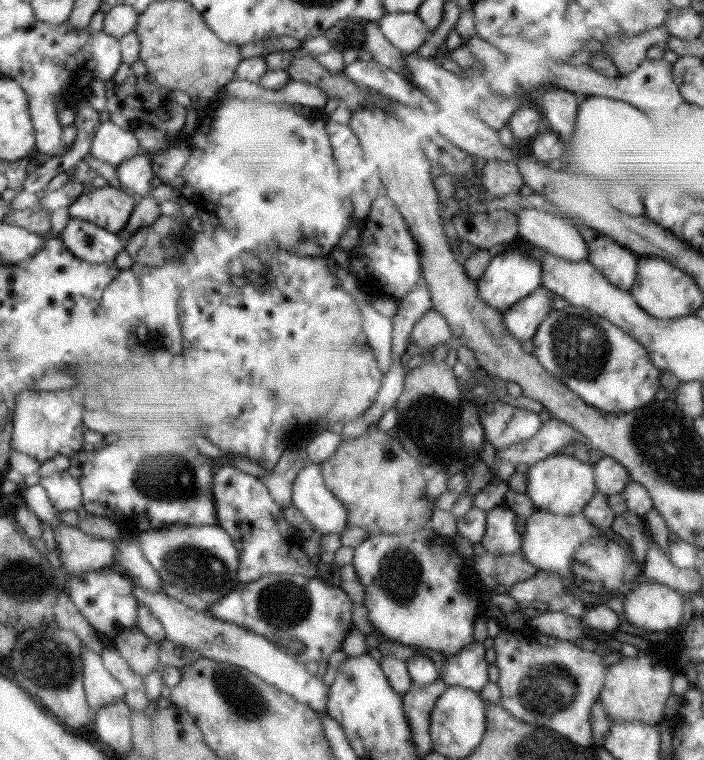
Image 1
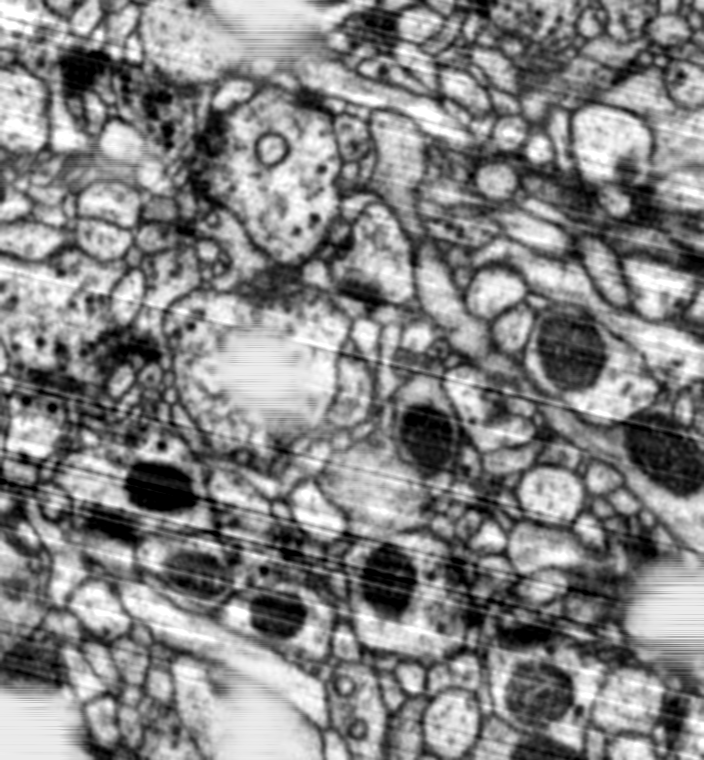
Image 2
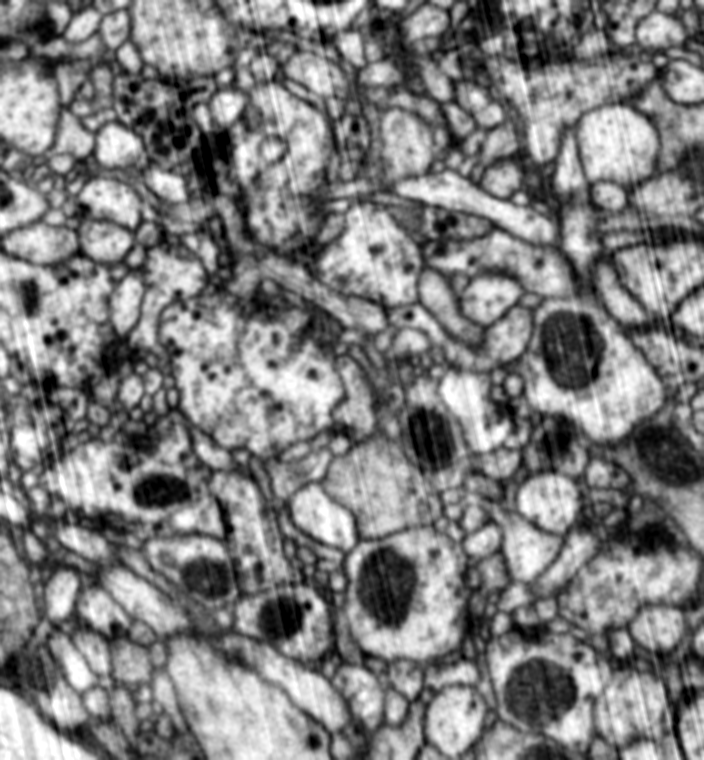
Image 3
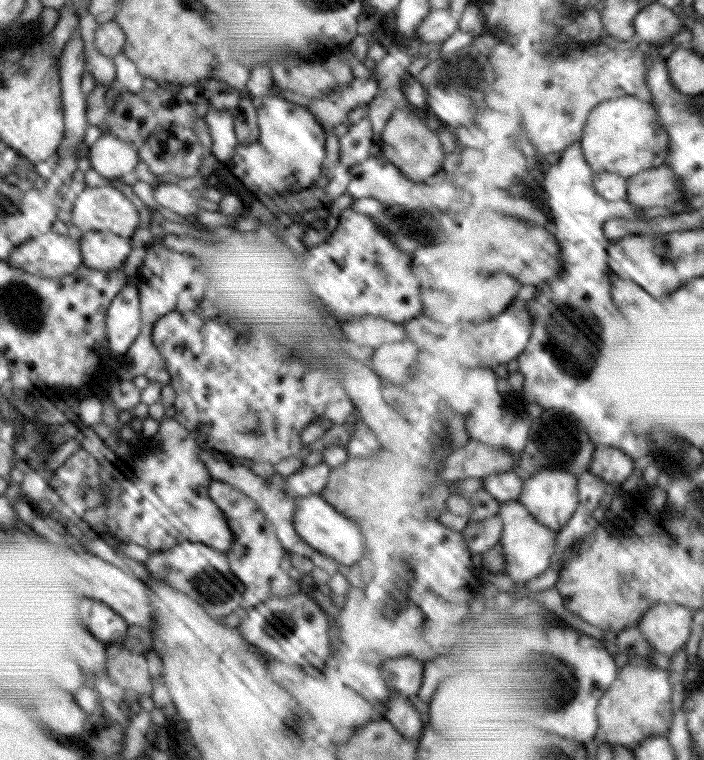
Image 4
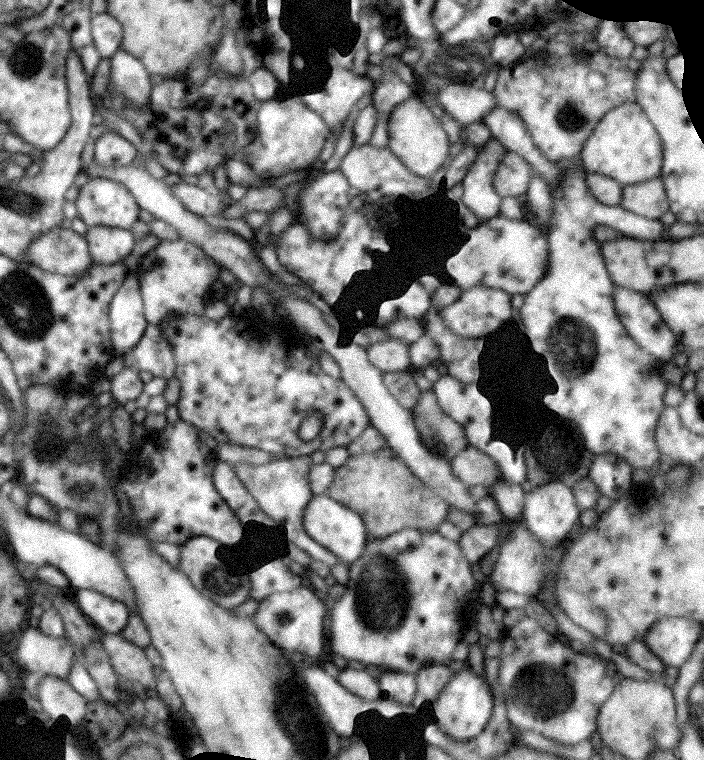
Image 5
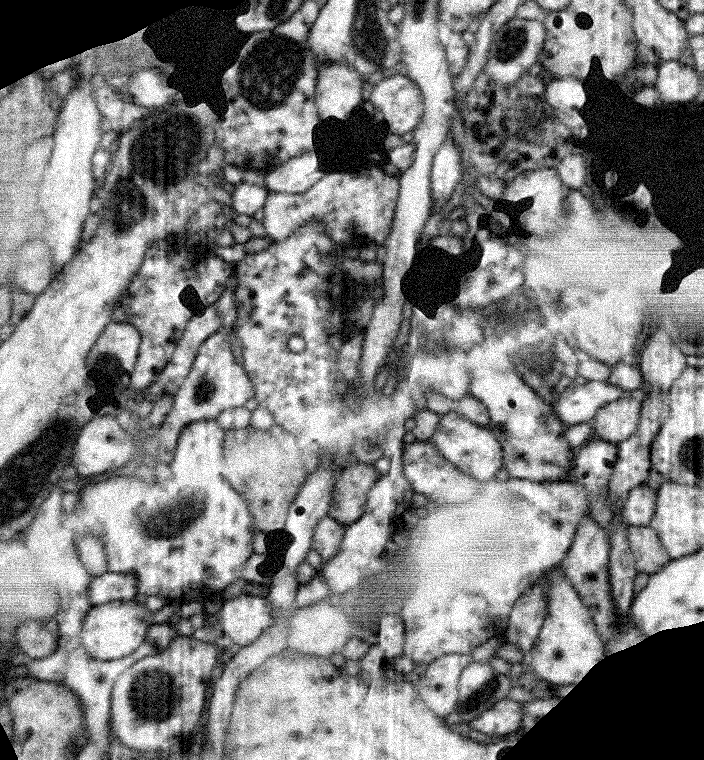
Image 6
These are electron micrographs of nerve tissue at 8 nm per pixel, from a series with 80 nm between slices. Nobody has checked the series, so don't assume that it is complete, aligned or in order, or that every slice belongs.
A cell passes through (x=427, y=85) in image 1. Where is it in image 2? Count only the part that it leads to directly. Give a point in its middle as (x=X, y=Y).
(x=459, y=86)

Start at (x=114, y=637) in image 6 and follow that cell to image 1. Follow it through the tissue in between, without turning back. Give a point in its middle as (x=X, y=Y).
(x=460, y=718)

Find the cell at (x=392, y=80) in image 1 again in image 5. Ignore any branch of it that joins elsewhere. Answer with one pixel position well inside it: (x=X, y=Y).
(x=342, y=89)

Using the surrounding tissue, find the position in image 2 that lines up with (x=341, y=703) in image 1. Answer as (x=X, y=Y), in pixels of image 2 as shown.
(x=332, y=708)

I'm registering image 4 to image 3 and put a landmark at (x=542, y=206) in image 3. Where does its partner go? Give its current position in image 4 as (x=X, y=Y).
(x=544, y=198)

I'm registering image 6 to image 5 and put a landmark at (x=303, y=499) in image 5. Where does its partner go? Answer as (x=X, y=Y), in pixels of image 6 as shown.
(x=213, y=404)

